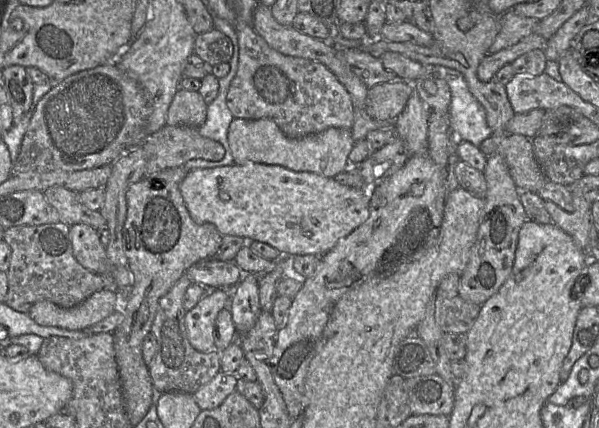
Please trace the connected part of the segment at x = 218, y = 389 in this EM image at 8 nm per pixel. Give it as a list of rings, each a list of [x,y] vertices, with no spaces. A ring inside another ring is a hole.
[[[219,371],[209,382],[199,387],[193,394],[201,410],[218,407],[235,390],[238,377],[235,373]]]

